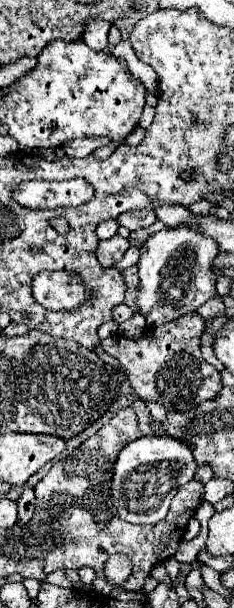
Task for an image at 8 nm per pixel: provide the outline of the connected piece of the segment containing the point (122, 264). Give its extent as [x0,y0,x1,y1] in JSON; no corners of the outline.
[115,247,139,271]

